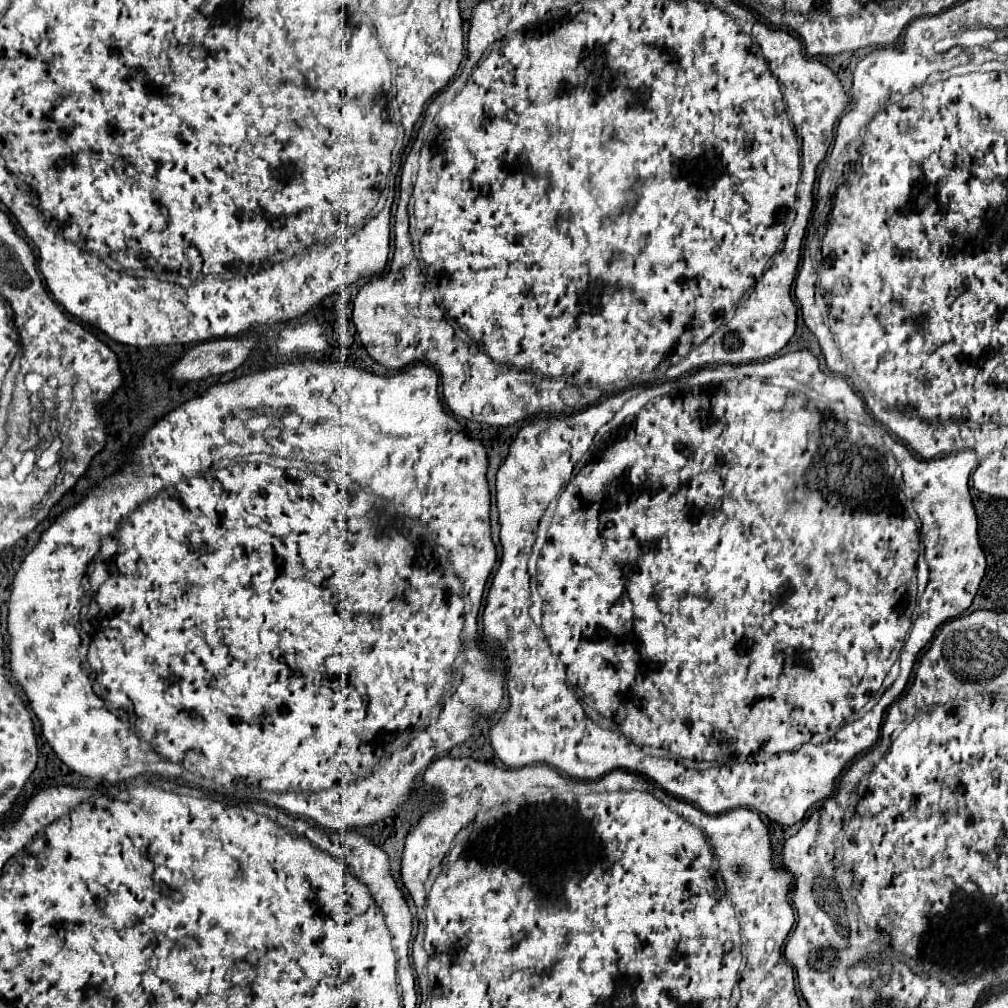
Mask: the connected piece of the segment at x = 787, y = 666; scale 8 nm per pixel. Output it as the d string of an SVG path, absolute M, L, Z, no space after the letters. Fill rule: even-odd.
M804 349L804 351L794 351L794 353L786 353L786 354L785 354L785 355L778 355L778 356L776 356L776 357L772 357L772 358L769 358L769 359L766 359L766 361L762 361L762 363L757 363L757 362L749 362L749 363L742 363L742 364L739 364L739 365L737 365L737 366L732 366L732 365L720 365L720 367L706 367L706 369L700 369L700 371L696 371L696 373L702 373L702 375L704 375L704 373L714 373L714 377L712 377L712 381L710 381L710 379L708 379L708 383L698 383L698 381L696 381L696 375L682 375L682 377L678 377L678 379L674 379L674 381L670 381L670 383L667 383L667 382L666 382L666 383L663 383L663 384L659 384L659 386L658 386L658 385L653 385L653 386L644 386L644 387L646 387L646 388L644 388L644 387L636 387L636 388L630 388L630 389L627 389L627 390L624 390L624 391L622 391L622 392L624 392L624 393L618 393L618 395L612 395L612 396L610 396L610 397L608 397L608 399L604 399L604 401L602 401L602 403L598 403L598 405L592 405L592 407L588 407L588 409L584 409L584 411L578 411L578 413L574 413L574 415L558 415L558 417L532 417L532 419L528 419L528 421L526 421L526 425L524 425L524 427L522 427L522 429L520 429L520 431L518 431L518 435L516 435L516 439L514 439L514 441L512 441L512 445L510 445L510 453L508 453L508 457L506 457L506 461L504 461L504 463L502 463L502 467L500 467L500 471L498 471L498 475L496 475L496 507L498 507L498 515L500 515L500 527L502 527L502 529L500 529L500 543L502 543L502 553L504 553L504 555L502 555L502 561L500 561L500 567L498 567L498 571L496 571L496 575L494 575L494 581L492 581L492 587L490 587L490 593L488 593L488 603L486 603L486 609L484 609L484 617L482 617L482 621L484 621L484 639L486 639L486 644L487 644L487 646L488 646L488 647L490 647L490 648L493 648L493 647L494 647L494 649L492 649L492 650L493 650L493 651L495 651L495 652L498 652L498 651L500 651L500 652L502 652L502 654L503 654L503 655L504 655L504 657L505 657L505 659L506 659L506 680L508 680L508 696L509 696L509 698L510 698L510 707L508 707L508 711L506 711L506 713L504 713L504 715L502 715L502 717L500 717L500 721L498 721L498 723L496 723L496 725L494 725L494 727L492 727L492 729L490 729L490 741L492 741L492 747L494 747L494 751L496 751L496 755L498 755L498 757L500 757L500 759L502 759L502 763L506 763L506 765L508 765L508 767L526 767L526 765L532 765L532 763L546 763L546 765L550 765L550 767L556 767L556 769L562 769L562 771L564 771L564 773L568 773L568 775L570 775L570 777L576 777L576 779L581 779L581 780L595 780L595 779L600 779L600 777L602 777L602 775L606 775L606 773L610 773L610 771L614 771L614 769L626 769L626 771L634 771L634 773L640 773L640 775L646 775L646 777L650 777L650 779L654 779L654 781L656 781L656 783L658 783L658 785L660 785L660 787L662 787L662 789L664 789L664 791L668 791L668 793L672 793L672 795L674 795L674 797L680 797L680 799L684 799L684 801L688 801L688 803L694 803L694 805L698 805L698 807L700 807L700 809L702 809L702 811L704 811L704 813L712 813L712 815L714 815L714 813L722 813L722 811L730 811L730 809L734 809L734 807L748 807L748 809L756 809L756 811L758 811L758 813L764 813L764 815L766 815L766 817L768 817L768 819L772 819L772 821L776 821L776 823L780 823L780 825L794 825L794 823L800 823L800 821L802 821L802 819L804 819L804 817L806 817L806 813L808 813L808 809L810 809L810 807L812 807L812 805L816 805L816 803L818 803L818 801L824 801L824 799L828 799L828 797L830 797L830 795L832 795L832 793L834 793L834 787L836 787L836 781L838 781L838 777L840 777L840 775L842 775L842 771L844 771L844 767L846 767L846 765L848 765L848 763L850 763L850 761L852 761L852 759L854 759L854 757L856 757L856 755L860 755L860 753L864 753L864 751L868 751L868 749L870 749L870 747L874 747L874 745L876 745L876 741L878 741L878 737L880 737L880 723L882 723L882 713L884 713L884 709L888 709L888 705L892 705L892 703L894 703L894 701L896 701L896 699L898 699L898 697L900 697L900 695L902 695L902 691L904 691L904 689L906 689L906 685L908 685L908 679L910 679L910 675L912 675L912 669L914 669L914 663L916 663L916 659L918 659L918 655L920 655L920 651L922 651L922 649L924 649L924 647L926 647L926 645L928 645L928 641L930 641L930 639L932 639L932 635L934 635L934 631L936 631L936 629L938 629L938 627L940 627L940 625L942 625L942 623L946 623L946 621L948 621L948 619L954 619L954 617L960 617L960 615L962 615L962 613L964 613L964 611L966 611L966 609L968 609L968 607L970 607L970 605L972 605L972 599L974 599L974 595L976 595L976 591L978 591L978 585L980 585L980 581L982 581L982 577L984 577L984 571L986 571L986 557L984 557L984 551L982 551L982 547L980 547L980 541L978 541L978 521L976 521L976 511L974 511L974 505L972 505L972 497L970 497L970 491L968 491L968 479L970 479L970 473L972 473L972 471L974 471L974 469L976 469L976 465L978 465L978 459L976 459L976 455L974 455L974 453L970 453L970 451L962 451L962 453L952 453L952 455L944 455L944 457L938 457L938 459L922 459L922 457L918 457L918 455L914 455L914 453L912 453L912 451L910 451L910 449L906 449L906 447L904 447L904 445L902 445L902 443L900 443L900 441L896 441L896 439L894 439L894 438L895 438L895 437L894 437L894 436L892 436L892 435L891 435L891 434L890 434L890 433L889 433L889 432L888 432L888 431L886 431L886 429L885 429L885 428L884 428L884 427L883 427L883 426L881 426L881 425L880 425L880 424L878 424L878 423L876 423L876 421L874 421L874 417L870 417L870 413L868 413L868 411L866 411L866 407L864 407L864 401L862 401L862 399L860 399L860 397L858 397L858 395L856 395L856 393L854 393L854 391L852 391L852 389L851 389L851 387L850 387L850 385L848 385L848 383L847 383L847 382L846 382L846 381L845 381L845 380L843 380L843 379L840 379L840 378L839 378L839 379L836 379L836 378L835 378L835 377L832 377L832 378L831 378L831 377L828 377L828 376L826 376L826 372L824 372L824 371L820 371L820 365L818 365L818 359L816 359L816 357L814 357L814 355L812 355L812 353L810 353L810 351L806 351L806 349ZM900 483L901 483L901 484L902 484L902 483L903 483L903 486L902 486L902 490L903 490L903 491L904 491L904 492L905 492L905 493L914 493L914 498L913 498L913 499L912 499L912 505L913 505L913 508L914 508L914 511L916 511L916 514L917 514L917 515L918 515L918 518L919 518L919 521L920 521L920 523L922 523L922 527L920 527L920 533L918 533L918 525L916 525L916 519L914 519L914 517L912 517L912 511L910 511L910 507L908 507L908 505L904 505L904 503L902 503L902 501L900 501L900 497L898 497L898 485L900 485ZM552 499L553 499L553 500L556 500L556 503L557 503L557 506L556 506L556 513L554 513L554 519L552 519L552 525L550 525L550 529L548 529L548 532L547 532L547 539L546 539L546 542L545 542L545 544L544 544L544 547L542 547L542 550L541 550L541 553L540 553L540 557L538 557L538 553L534 553L534 555L532 555L532 557L530 557L530 553L532 553L532 545L534 545L534 541L536 541L536 533L534 533L534 531L536 531L536 527L538 527L538 523L540 523L540 519L542 519L542 515L544 515L544 514L545 514L545 513L544 513L544 511L546 511L546 507L548 507L548 505L550 505L550 501L553 501L553 500L552 500ZM916 561L918 561L918 567L917 567L917 568L918 568L918 575L917 575L917 578L918 578L918 581L917 581L917 589L918 589L918 594L917 594L917 605L916 605L916 607L915 607L915 608L914 608L914 599L916 599ZM576 619L580 619L580 627L576 627L576 625L574 625L574 621L576 621ZM816 669L818 669L818 671L826 671L826 673L828 673L828 675L826 675L826 685L822 685L822 687L820 687L820 685L816 685L816 675L814 675L814 673L816 673ZM788 683L790 683L790 685L796 685L796 689L792 689L792 691L798 691L798 693L794 693L794 695L792 695L792 697L788 697L788 705L786 705L786 697L782 697L782 695L780 695L780 693L786 693L786 689L788 689ZM630 685L634 685L634 687L640 687L640 691L638 691L638 693L630 693ZM578 699L580 699L580 701L582 701L582 703L584 703L584 705L586 705L586 707L590 707L590 709L594 709L594 711L596 711L596 713L598 713L598 715L600 715L600 717L602 717L602 719L606 719L606 721L610 721L610 723L612 723L612 725L616 725L616 727L618 727L618 729L620 729L620 731L612 731L612 729L604 729L604 727L602 727L602 725L600 725L600 723L596 723L596 721L594 721L594 719L592 719L592 717L590 717L590 715L588 715L588 713L586 713L586 711L584 711L584 707L582 707L582 705L580 705L580 701L578 701Z

